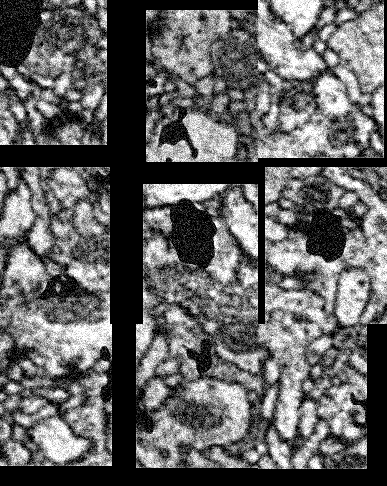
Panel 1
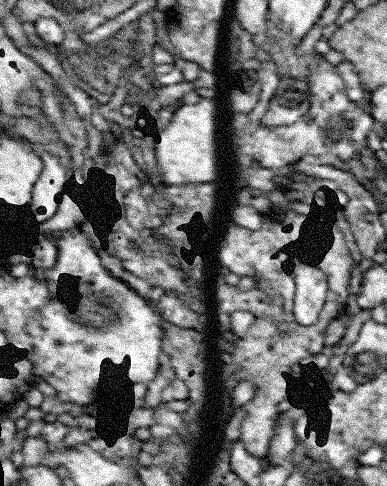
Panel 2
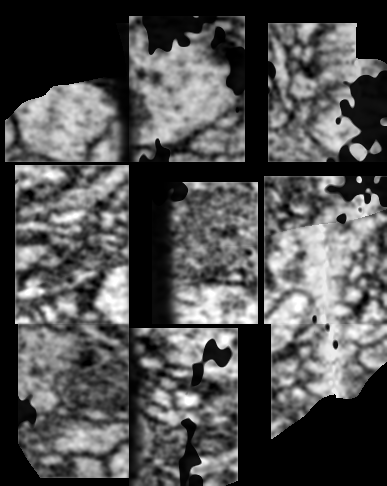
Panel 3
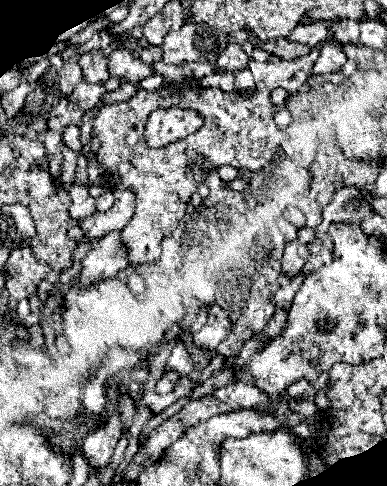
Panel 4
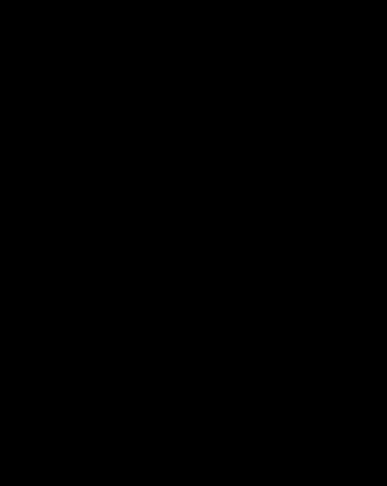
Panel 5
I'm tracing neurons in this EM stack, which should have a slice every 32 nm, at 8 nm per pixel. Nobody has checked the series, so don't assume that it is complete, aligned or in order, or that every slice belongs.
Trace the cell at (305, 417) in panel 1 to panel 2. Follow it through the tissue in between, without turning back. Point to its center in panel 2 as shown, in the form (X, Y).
(282, 445)

